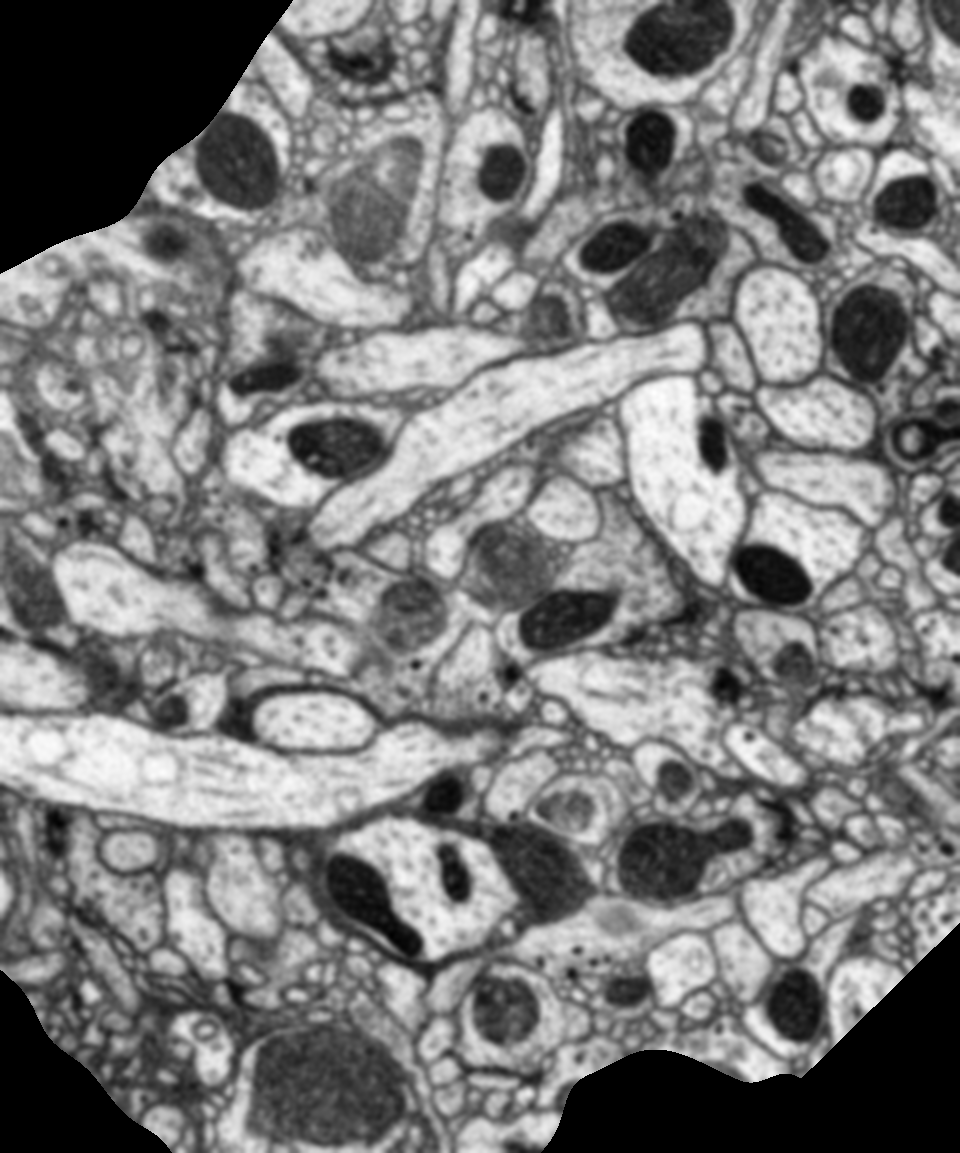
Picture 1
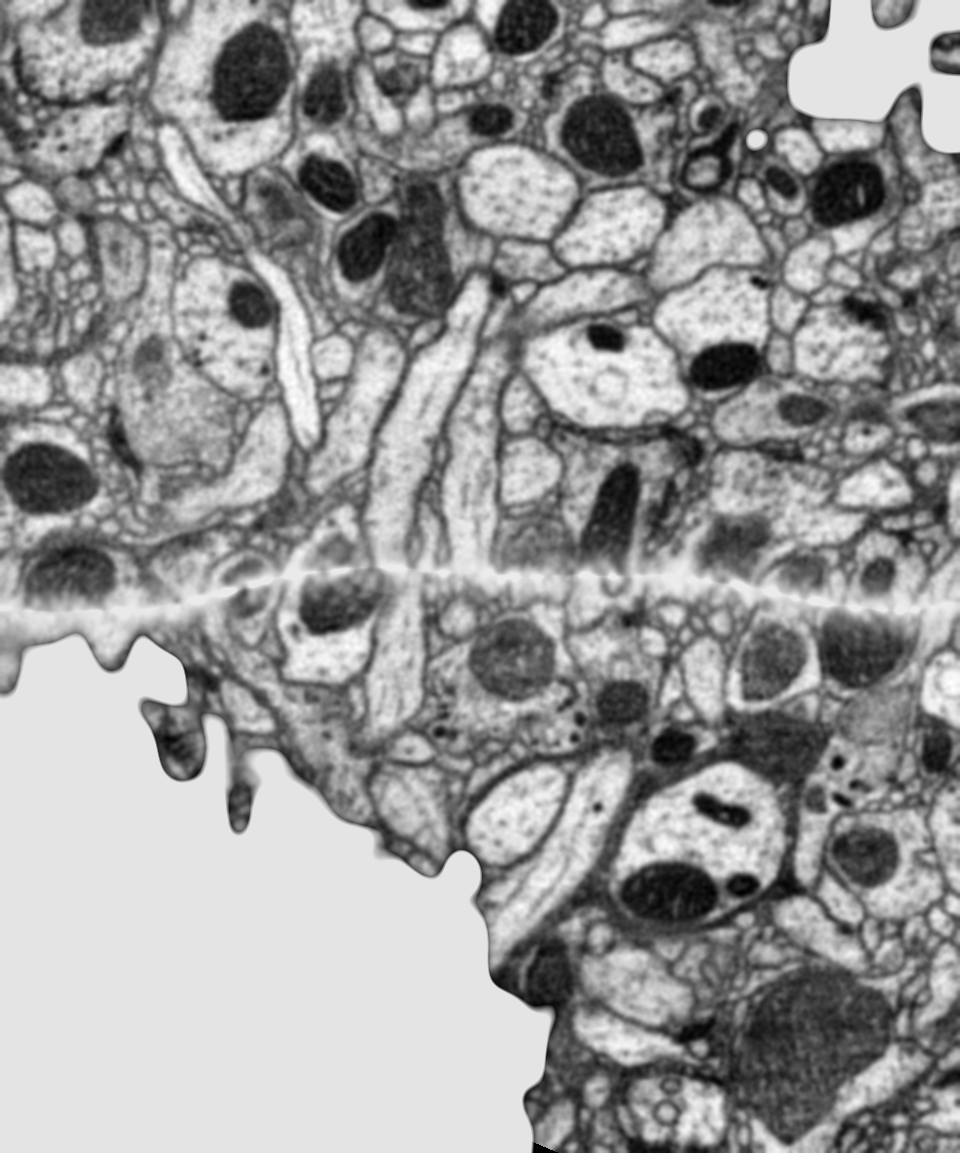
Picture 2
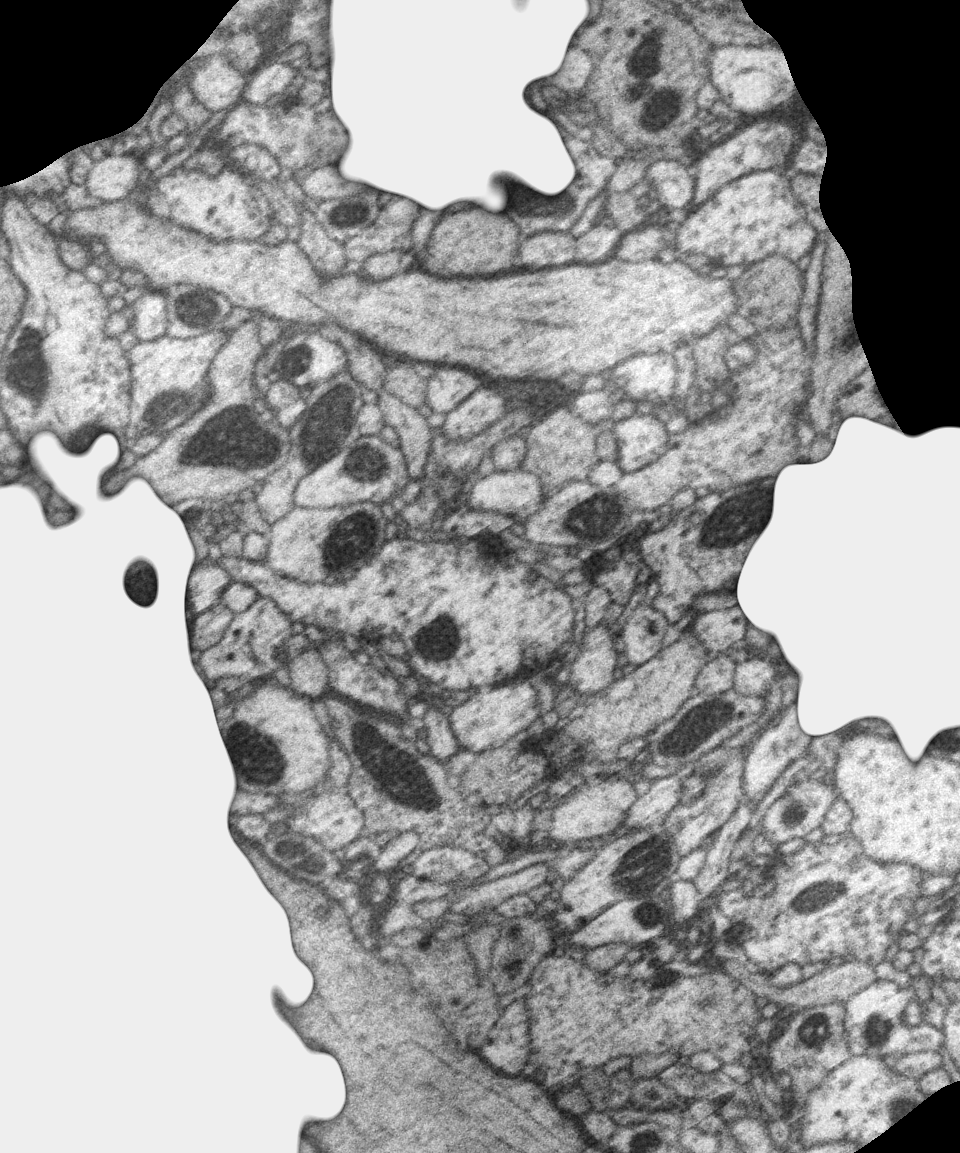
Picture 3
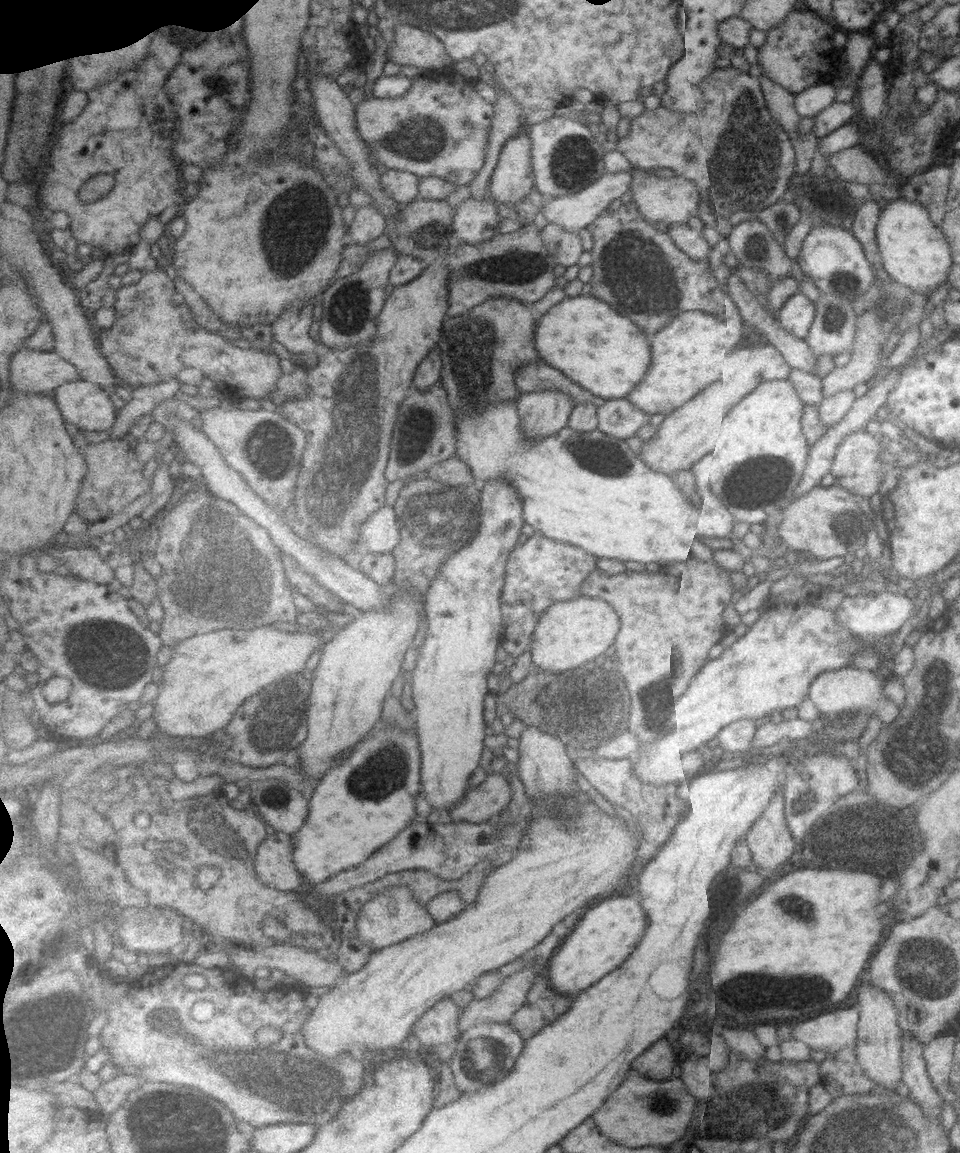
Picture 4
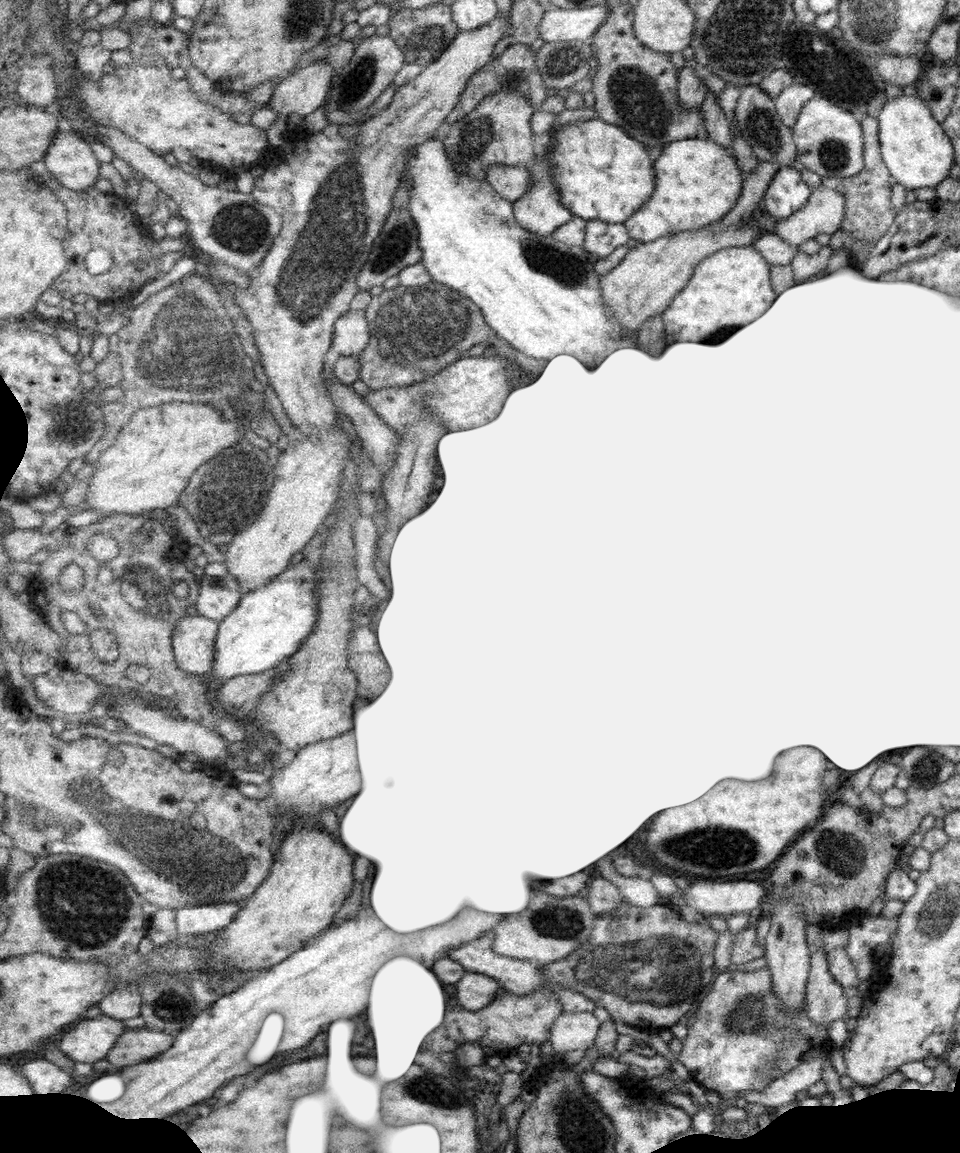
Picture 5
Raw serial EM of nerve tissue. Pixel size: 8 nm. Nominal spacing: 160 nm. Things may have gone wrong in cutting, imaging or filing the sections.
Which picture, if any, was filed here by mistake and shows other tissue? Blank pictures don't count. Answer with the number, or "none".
3

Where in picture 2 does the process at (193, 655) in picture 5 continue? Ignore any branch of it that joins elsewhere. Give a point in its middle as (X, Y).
(250, 715)

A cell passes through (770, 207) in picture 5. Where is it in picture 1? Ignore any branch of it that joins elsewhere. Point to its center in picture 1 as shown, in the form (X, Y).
(924, 487)

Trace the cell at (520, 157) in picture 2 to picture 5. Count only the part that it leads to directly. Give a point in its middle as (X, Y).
(604, 175)

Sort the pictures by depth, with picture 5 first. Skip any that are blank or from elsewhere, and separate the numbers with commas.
5, 4, 1, 2

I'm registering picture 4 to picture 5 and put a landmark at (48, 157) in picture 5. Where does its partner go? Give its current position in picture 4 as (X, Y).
(60, 396)

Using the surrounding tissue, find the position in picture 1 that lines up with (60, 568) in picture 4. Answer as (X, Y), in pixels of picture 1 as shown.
(272, 74)

